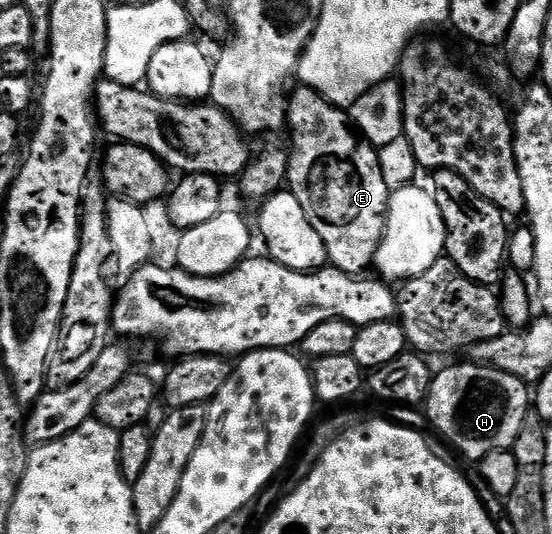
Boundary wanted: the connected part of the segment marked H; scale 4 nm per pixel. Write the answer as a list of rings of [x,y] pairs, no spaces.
[[[467,362],[468,364],[452,364],[435,373],[428,391],[426,409],[428,420],[461,452],[469,456],[472,462],[478,462],[486,454],[494,450],[510,450],[522,430],[524,420],[530,414],[530,388],[525,381],[514,378],[514,374],[506,374],[488,364]]]

